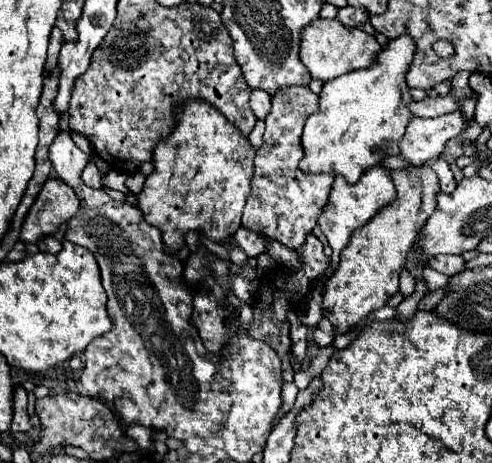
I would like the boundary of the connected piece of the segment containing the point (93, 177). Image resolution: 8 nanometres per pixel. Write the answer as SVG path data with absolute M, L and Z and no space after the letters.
M88 162L88 166L86 166L84 172L82 172L84 184L90 186L90 188L98 188L98 178L100 178L100 172L98 172L96 164L94 164L94 162Z

